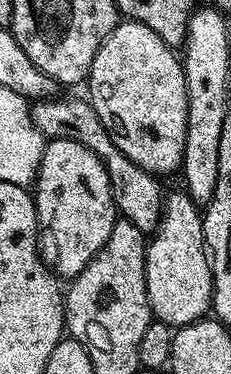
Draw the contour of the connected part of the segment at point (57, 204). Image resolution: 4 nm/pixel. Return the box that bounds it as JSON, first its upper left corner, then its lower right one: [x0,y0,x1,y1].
[34,138,118,280]

